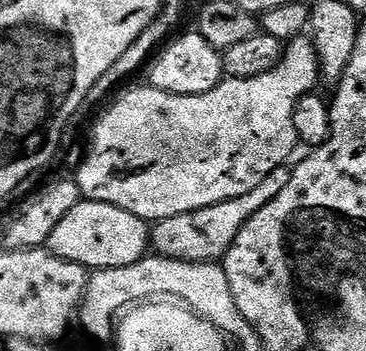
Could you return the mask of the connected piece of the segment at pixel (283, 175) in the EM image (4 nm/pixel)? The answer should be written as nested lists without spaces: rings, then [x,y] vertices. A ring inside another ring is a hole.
[[[290,166],[278,167],[270,171],[255,188],[249,189],[249,193],[241,193],[241,197],[226,199],[217,205],[209,205],[189,213],[177,213],[177,217],[158,220],[149,231],[150,246],[154,250],[156,247],[159,250],[156,252],[164,259],[178,259],[185,263],[213,263],[222,260],[249,217],[265,209],[265,205],[269,205],[269,201],[273,201],[273,197],[277,197],[277,193],[281,193],[285,185],[289,185],[291,172]]]

